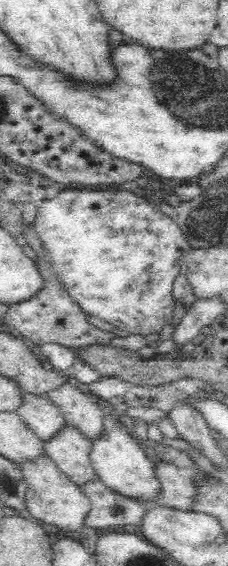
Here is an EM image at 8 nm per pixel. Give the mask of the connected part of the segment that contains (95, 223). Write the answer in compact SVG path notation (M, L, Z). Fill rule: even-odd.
M69 187L58 193L53 199L42 199L38 204L38 213L35 214L33 225L40 237L44 251L48 255L52 270L54 270L58 279L66 286L70 297L85 314L99 317L106 321L106 323L112 323L118 330L142 336L162 332L165 325L171 321L172 311L174 311L177 304L176 299L172 296L173 283L181 271L182 257L187 251L190 251L191 247L186 238L184 238L184 234L180 232L178 225L170 217L158 213L158 210L154 209L154 206L145 201L145 199L126 190L126 188L104 190L96 188L95 190L90 190L86 187Z

